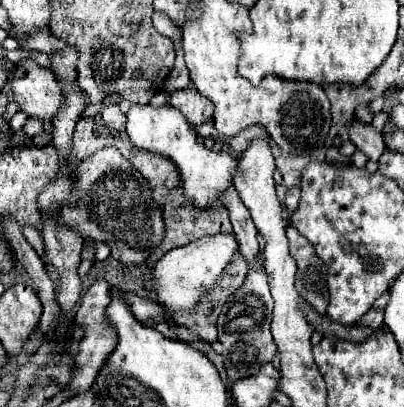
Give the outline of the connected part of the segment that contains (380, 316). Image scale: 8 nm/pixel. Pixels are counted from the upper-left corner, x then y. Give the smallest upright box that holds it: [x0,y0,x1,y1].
[358,308,384,328]

